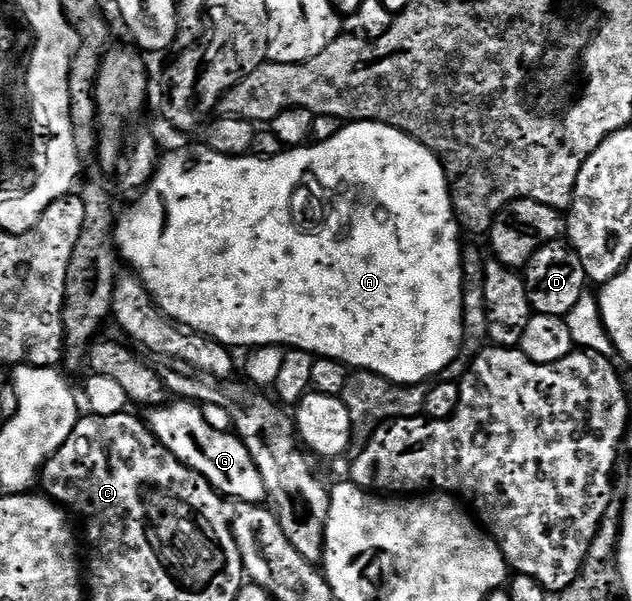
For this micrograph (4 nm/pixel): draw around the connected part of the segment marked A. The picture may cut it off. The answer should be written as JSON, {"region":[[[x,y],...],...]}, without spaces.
{"region":[[[359,120],[359,121],[356,121],[356,122],[349,122],[349,123],[346,123],[346,124],[345,124],[345,125],[344,125],[344,126],[342,126],[342,128],[341,128],[341,129],[340,129],[340,130],[339,130],[339,134],[335,134],[335,138],[331,138],[331,139],[330,139],[330,140],[323,140],[323,141],[320,141],[320,142],[313,142],[313,143],[310,143],[310,144],[309,144],[309,145],[308,145],[308,146],[300,146],[300,147],[290,147],[290,148],[289,148],[289,149],[288,149],[288,150],[283,150],[283,151],[281,151],[281,152],[280,152],[280,153],[279,153],[279,154],[278,154],[278,156],[276,156],[276,157],[275,157],[275,158],[271,158],[271,159],[270,159],[270,160],[264,160],[264,159],[263,159],[263,158],[259,158],[259,157],[258,157],[258,156],[254,156],[254,155],[252,155],[252,154],[250,154],[250,155],[247,155],[247,156],[224,156],[224,155],[223,155],[223,154],[219,154],[219,153],[218,153],[218,152],[216,152],[216,151],[215,151],[215,150],[211,150],[211,149],[210,149],[210,148],[207,148],[207,147],[204,147],[204,146],[198,146],[198,148],[177,148],[177,149],[175,149],[175,150],[174,150],[174,152],[169,152],[169,153],[167,153],[167,154],[166,154],[166,156],[165,156],[165,153],[164,153],[164,155],[162,155],[162,156],[161,156],[161,157],[160,157],[160,160],[159,160],[159,163],[158,163],[158,165],[157,165],[157,169],[156,169],[156,170],[154,170],[154,172],[153,172],[153,176],[152,176],[152,177],[151,177],[151,179],[149,179],[149,184],[148,184],[148,185],[147,185],[147,187],[146,187],[146,188],[142,188],[142,189],[141,189],[141,191],[140,191],[140,193],[139,193],[139,195],[138,195],[138,196],[137,196],[137,197],[136,197],[136,199],[134,199],[134,200],[137,200],[137,201],[135,201],[135,202],[134,202],[134,204],[133,204],[133,205],[131,205],[131,206],[130,206],[130,208],[129,208],[129,209],[127,209],[127,210],[126,210],[126,212],[125,212],[125,213],[123,213],[123,214],[122,214],[122,216],[121,216],[121,213],[120,213],[120,215],[118,215],[118,216],[117,216],[117,217],[116,217],[116,220],[115,220],[115,247],[116,247],[116,249],[117,249],[117,251],[118,251],[118,253],[119,253],[119,256],[120,256],[120,259],[121,259],[121,260],[122,260],[122,261],[124,261],[124,263],[125,263],[125,260],[126,260],[126,262],[127,262],[127,263],[129,263],[129,264],[130,264],[130,266],[131,266],[131,267],[133,267],[133,268],[130,268],[130,269],[131,269],[131,272],[132,272],[132,275],[135,275],[135,276],[138,276],[138,277],[139,277],[139,279],[141,279],[141,284],[142,284],[142,286],[143,286],[143,287],[145,287],[145,289],[147,289],[147,291],[149,291],[149,294],[150,294],[150,296],[151,296],[151,298],[152,298],[152,299],[153,299],[153,301],[154,301],[154,302],[156,302],[156,303],[157,303],[157,307],[158,307],[158,308],[160,308],[160,309],[161,309],[161,311],[162,311],[162,312],[164,312],[164,313],[165,313],[165,315],[166,315],[166,316],[168,316],[168,317],[169,317],[169,319],[170,319],[170,320],[172,320],[172,321],[173,321],[173,323],[175,323],[175,324],[180,324],[180,325],[181,325],[181,327],[182,327],[182,328],[184,328],[184,329],[186,329],[186,330],[188,330],[188,331],[191,331],[191,332],[201,332],[201,333],[202,333],[202,334],[204,334],[204,336],[210,336],[210,337],[211,337],[211,338],[215,338],[215,339],[216,339],[216,340],[217,340],[217,341],[218,341],[218,342],[219,342],[219,343],[221,343],[221,344],[224,344],[224,345],[225,345],[225,347],[226,347],[226,348],[228,348],[228,349],[230,349],[230,350],[238,350],[238,349],[237,349],[237,348],[245,348],[245,349],[244,349],[244,350],[252,350],[252,349],[255,349],[255,348],[262,348],[262,347],[263,347],[263,346],[267,346],[267,345],[268,345],[268,344],[280,344],[280,345],[282,345],[282,346],[288,346],[288,347],[289,347],[289,348],[298,348],[298,349],[299,349],[299,350],[307,350],[307,351],[308,351],[308,352],[311,352],[311,353],[313,353],[313,355],[314,355],[314,357],[317,357],[317,358],[324,358],[324,359],[327,359],[327,360],[338,360],[338,361],[339,361],[339,362],[343,362],[343,363],[344,363],[344,364],[345,364],[345,365],[347,365],[347,366],[348,366],[348,367],[349,367],[349,369],[350,369],[350,370],[360,370],[360,371],[363,371],[363,372],[373,372],[373,373],[375,373],[375,375],[381,375],[381,376],[382,376],[382,377],[383,377],[383,378],[385,378],[385,379],[387,379],[387,380],[389,380],[389,381],[391,381],[391,382],[392,382],[392,383],[395,383],[395,384],[403,384],[403,385],[420,385],[420,386],[421,386],[421,385],[424,385],[424,384],[425,384],[425,382],[424,382],[424,380],[429,380],[429,379],[430,379],[430,380],[429,380],[429,381],[432,381],[432,380],[433,380],[433,379],[434,379],[434,378],[437,378],[437,377],[433,377],[433,378],[432,378],[432,376],[437,376],[437,375],[439,375],[439,374],[440,374],[440,372],[441,372],[441,371],[443,371],[443,370],[444,370],[444,368],[449,368],[449,367],[451,367],[451,366],[452,366],[452,364],[453,364],[453,359],[455,359],[455,358],[456,358],[456,356],[457,356],[457,355],[459,355],[459,354],[460,354],[460,355],[462,355],[462,352],[463,352],[463,337],[464,337],[464,326],[463,326],[463,324],[462,324],[462,323],[461,323],[461,254],[462,254],[462,251],[463,251],[463,243],[462,243],[462,244],[461,244],[461,236],[462,236],[462,233],[461,233],[461,232],[460,232],[460,231],[459,231],[459,225],[458,225],[458,222],[457,222],[457,217],[456,217],[456,216],[454,216],[454,214],[453,214],[453,200],[452,200],[452,198],[451,198],[451,197],[450,197],[450,196],[449,196],[449,183],[448,183],[448,182],[447,182],[447,178],[446,178],[446,177],[445,177],[445,171],[444,171],[444,170],[443,170],[443,166],[442,166],[442,165],[441,165],[441,163],[440,163],[440,162],[439,162],[439,161],[437,161],[437,159],[436,159],[436,158],[435,158],[435,154],[431,154],[431,150],[430,150],[430,149],[429,149],[429,148],[425,148],[425,147],[424,147],[424,146],[422,146],[422,145],[421,145],[421,143],[419,143],[419,141],[418,141],[418,140],[416,140],[416,139],[415,139],[415,138],[411,138],[411,137],[410,137],[410,136],[408,136],[408,135],[407,135],[407,134],[403,134],[403,133],[402,133],[402,132],[401,132],[401,131],[399,131],[399,130],[398,130],[398,129],[397,129],[397,128],[392,128],[392,127],[391,127],[391,126],[387,126],[387,125],[386,125],[386,124],[380,124],[380,123],[379,123],[379,122],[367,122],[367,121],[366,121],[366,120]]]}

